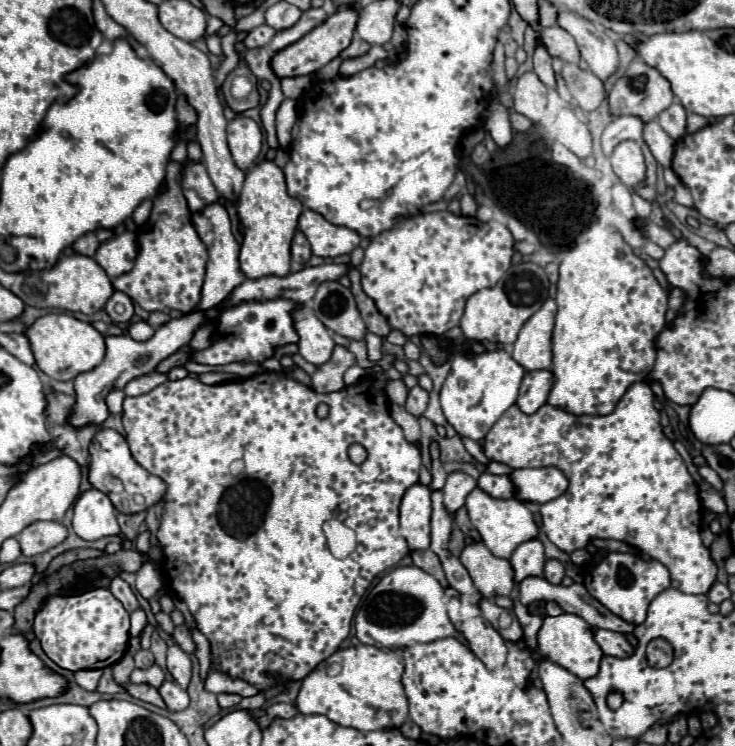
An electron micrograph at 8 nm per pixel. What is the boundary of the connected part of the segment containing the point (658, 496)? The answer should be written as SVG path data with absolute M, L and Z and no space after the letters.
M635 382L609 416L573 416L549 404L543 404L535 414L527 416L517 406L511 406L485 436L483 452L489 460L503 462L511 468L555 466L567 476L567 492L561 498L541 504L543 532L563 552L571 554L581 550L595 538L621 540L665 564L671 572L673 588L685 594L707 594L711 590L719 568L699 536L699 490L683 458L661 430L649 382Z

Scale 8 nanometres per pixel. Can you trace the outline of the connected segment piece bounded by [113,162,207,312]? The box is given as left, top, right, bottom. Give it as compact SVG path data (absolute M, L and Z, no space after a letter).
M167 164L167 190L153 198L149 220L137 228L139 254L135 258L135 266L131 272L113 280L115 290L125 292L147 312L157 312L165 308L189 312L199 304L201 296L207 252L191 224L191 212L187 210L187 202L181 192L179 172L181 164Z

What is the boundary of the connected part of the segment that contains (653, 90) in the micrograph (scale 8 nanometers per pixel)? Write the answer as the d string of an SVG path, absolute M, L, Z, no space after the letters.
M633 60L629 64L629 68L625 70L625 74L613 84L613 88L607 94L607 102L609 102L609 112L617 118L617 116L637 116L641 118L643 124L655 120L667 106L673 104L673 92L669 88L669 82L651 66L647 66L643 60Z

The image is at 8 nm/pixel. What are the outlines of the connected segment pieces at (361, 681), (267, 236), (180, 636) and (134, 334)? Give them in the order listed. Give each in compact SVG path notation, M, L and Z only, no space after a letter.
M365 644L343 648L321 662L301 682L295 708L299 714L323 714L331 722L355 730L399 728L409 712L401 674L403 660L395 650Z
M259 162L247 172L237 206L237 216L243 226L239 264L247 278L257 280L263 276L287 276L291 272L291 240L301 212L303 204L287 194L283 170L275 162Z
M185 624L175 628L173 638L175 638L175 642L177 642L185 652L193 652L193 650L195 650L195 644L193 644L193 640L191 640L191 632L189 632L189 628L187 628Z
M133 322L131 328L129 328L129 336L131 336L133 340L137 340L137 342L143 342L143 340L151 338L153 332L155 332L155 330L153 330L147 322Z

